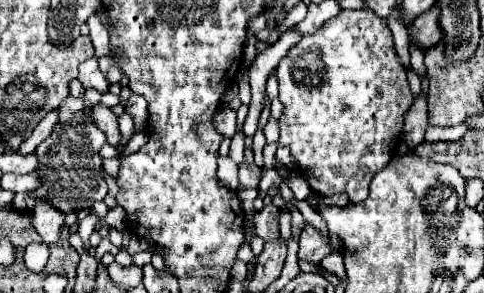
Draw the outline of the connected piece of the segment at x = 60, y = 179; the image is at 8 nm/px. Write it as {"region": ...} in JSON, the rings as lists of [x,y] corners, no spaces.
{"region":[[[68,95],[56,111],[58,111],[56,127],[52,129],[50,137],[38,145],[34,153],[38,157],[36,173],[40,177],[40,187],[30,195],[36,203],[46,201],[64,215],[70,215],[78,213],[80,209],[90,209],[92,203],[102,201],[108,193],[108,185],[102,177],[102,155],[100,155],[106,137],[92,121],[92,107],[86,107],[84,97]]]}

